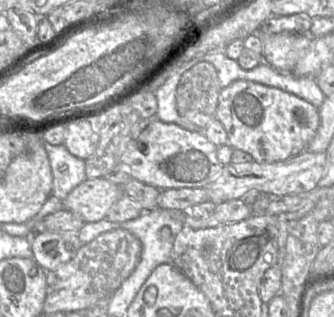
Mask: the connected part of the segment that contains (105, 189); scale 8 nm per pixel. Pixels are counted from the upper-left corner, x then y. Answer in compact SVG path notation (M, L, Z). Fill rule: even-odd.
M103 178L86 179L62 201L64 209L91 223L106 219L108 210L124 194L118 186Z

